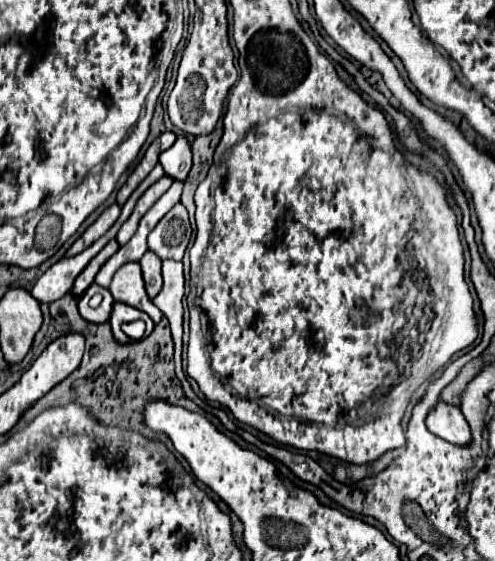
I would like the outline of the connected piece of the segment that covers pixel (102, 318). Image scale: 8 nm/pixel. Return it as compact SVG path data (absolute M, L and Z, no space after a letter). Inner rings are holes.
M93 283L93 285L79 297L79 313L81 313L83 319L87 319L87 321L91 321L91 323L105 323L105 321L109 321L111 309L113 309L113 297L111 297L111 293L109 293L105 287L99 287L97 283ZM95 293L101 293L101 295L103 295L103 301L101 301L101 305L99 305L97 309L91 309L91 307L89 307L89 299L91 299L91 295L95 295Z

